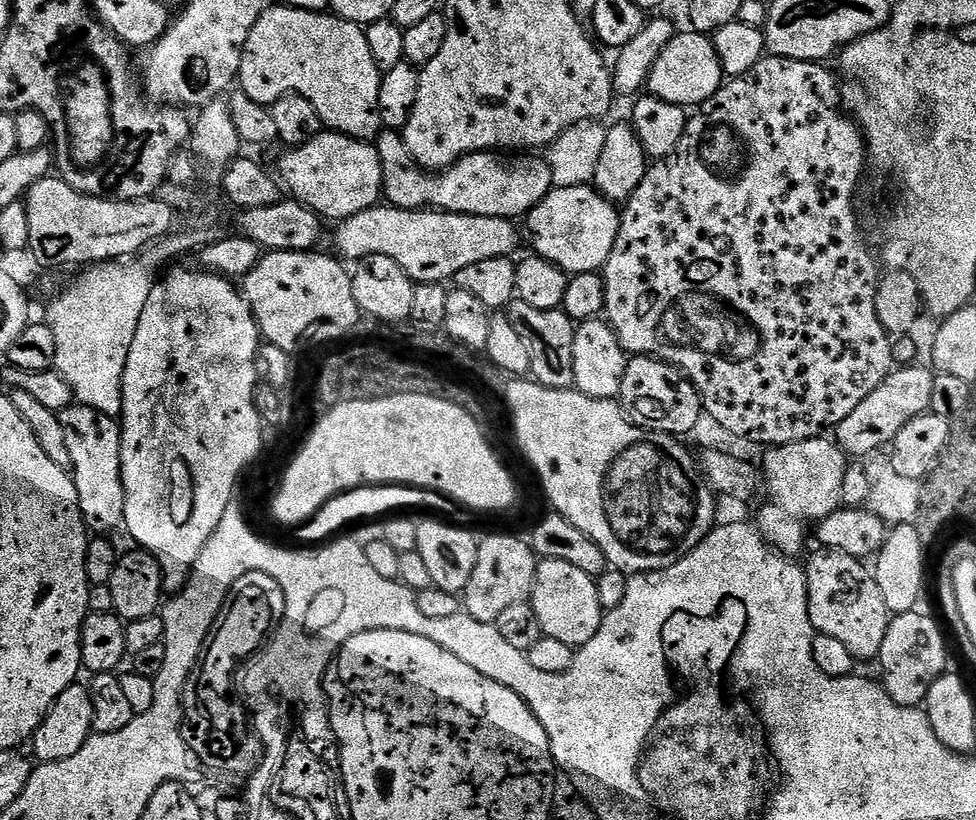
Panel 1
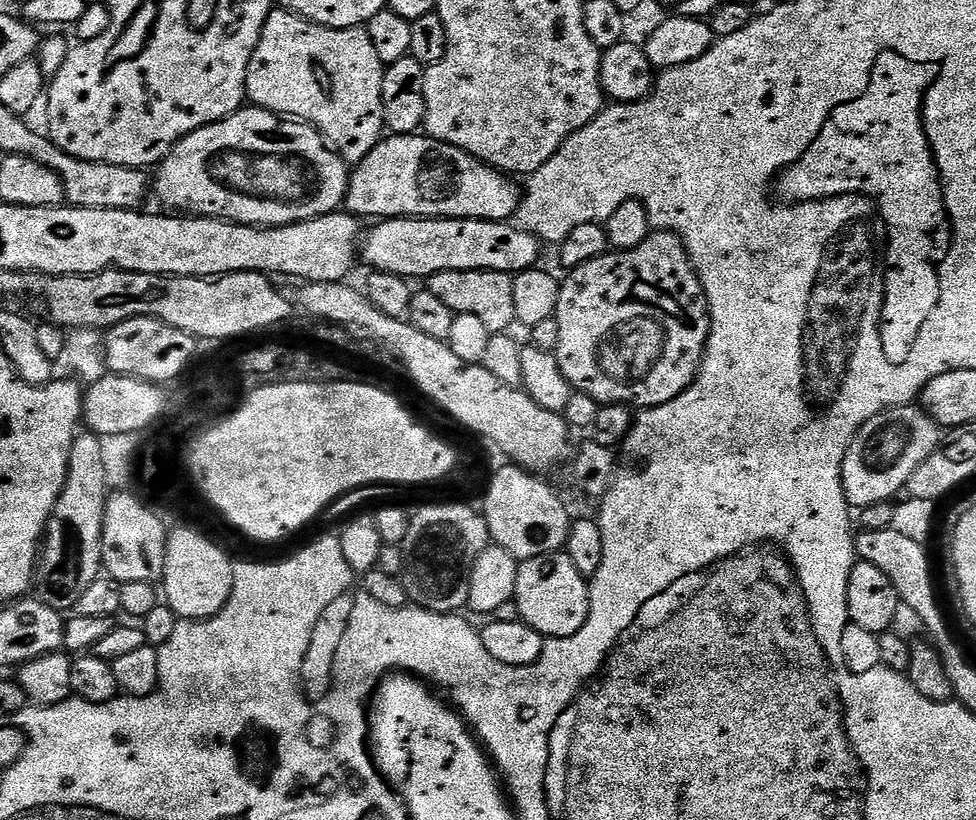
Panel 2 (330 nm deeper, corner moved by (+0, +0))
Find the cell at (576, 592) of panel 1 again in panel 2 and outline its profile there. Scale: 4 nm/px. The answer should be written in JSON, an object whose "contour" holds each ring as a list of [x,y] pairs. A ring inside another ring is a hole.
{"contour":[[[567,551],[542,554],[538,558],[519,561],[518,582],[515,601],[520,618],[546,638],[573,636],[582,630],[588,617],[589,581],[578,574],[574,562],[570,562]]]}

